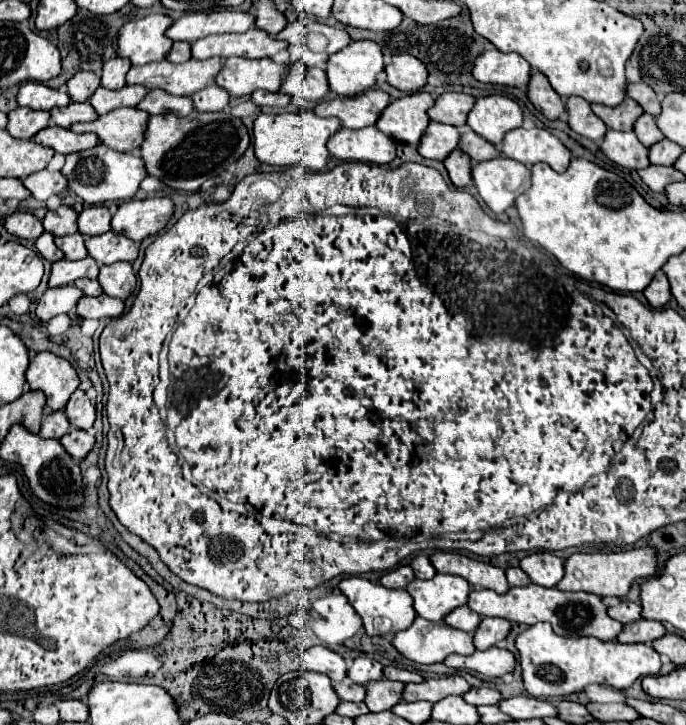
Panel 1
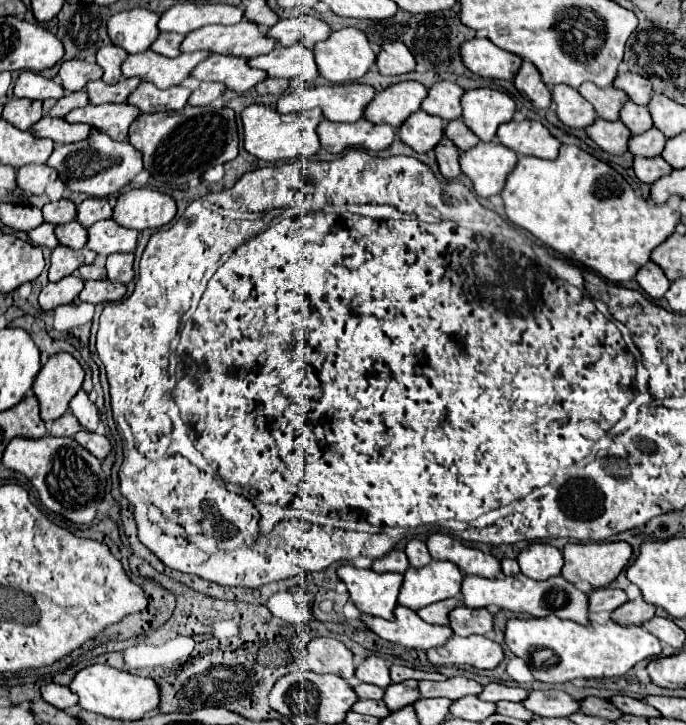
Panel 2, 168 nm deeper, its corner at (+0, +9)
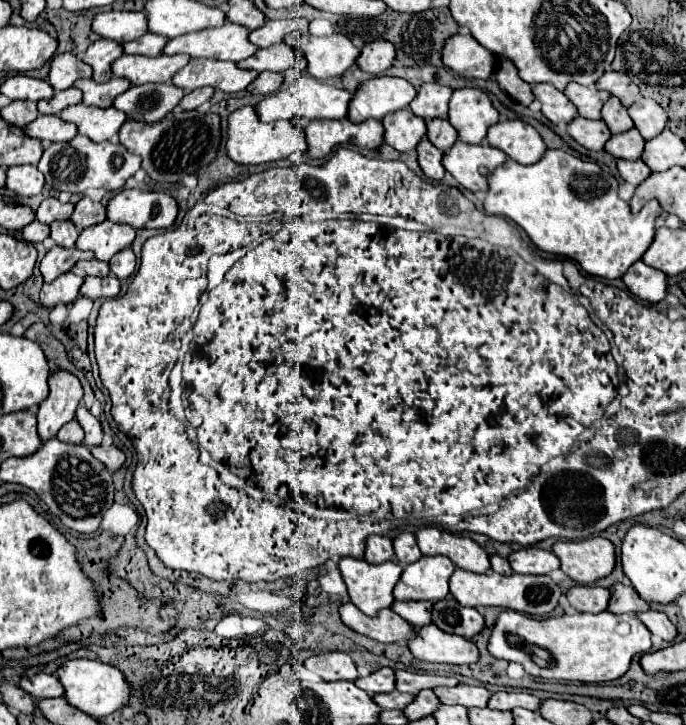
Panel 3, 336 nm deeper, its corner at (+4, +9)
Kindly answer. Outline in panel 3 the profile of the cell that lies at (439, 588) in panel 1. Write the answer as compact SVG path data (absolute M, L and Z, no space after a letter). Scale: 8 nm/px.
M423 556L403 570L393 596L395 600L443 600L453 572L455 566L447 556Z

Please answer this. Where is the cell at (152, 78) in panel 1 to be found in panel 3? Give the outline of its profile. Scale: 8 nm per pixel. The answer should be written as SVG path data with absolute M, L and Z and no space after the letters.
M123 54L113 62L113 74L131 80L131 84L147 84L147 82L171 82L171 78L189 62L187 54L167 56L161 54L157 58L149 56L129 56Z

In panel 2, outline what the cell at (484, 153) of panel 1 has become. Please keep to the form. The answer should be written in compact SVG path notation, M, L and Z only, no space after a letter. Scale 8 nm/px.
M461 118L445 122L443 134L459 148L459 152L465 152L465 150L473 148L475 144L479 144L479 138L473 132L469 132L469 128L463 124Z

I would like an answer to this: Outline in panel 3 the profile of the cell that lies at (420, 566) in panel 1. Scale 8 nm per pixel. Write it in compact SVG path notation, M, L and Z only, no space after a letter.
M403 532L393 540L393 548L395 548L395 556L399 562L403 564L411 564L417 562L421 558L421 550L417 546L417 540L413 534Z

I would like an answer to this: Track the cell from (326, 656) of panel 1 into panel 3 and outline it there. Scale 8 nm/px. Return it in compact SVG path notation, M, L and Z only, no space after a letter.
M319 652L305 660L305 668L317 672L323 680L335 682L335 680L355 680L357 668L347 652Z

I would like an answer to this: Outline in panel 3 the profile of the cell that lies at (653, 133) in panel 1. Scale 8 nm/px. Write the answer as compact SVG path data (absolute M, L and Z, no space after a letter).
M611 96L607 102L605 102L605 106L603 106L603 120L607 122L607 126L609 126L609 130L613 132L613 134L621 134L621 132L627 132L627 130L631 130L635 124L629 120L629 116L627 116L627 108L623 108L623 104L621 104L621 100L617 98L617 96Z

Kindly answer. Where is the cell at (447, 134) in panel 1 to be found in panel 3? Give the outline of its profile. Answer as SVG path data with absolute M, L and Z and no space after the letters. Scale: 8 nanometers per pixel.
M409 108L391 112L383 118L385 142L399 152L411 152L427 134L427 124L423 118L415 116Z

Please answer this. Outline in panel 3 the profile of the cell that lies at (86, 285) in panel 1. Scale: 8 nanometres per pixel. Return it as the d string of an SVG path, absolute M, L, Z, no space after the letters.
M87 260L87 262L77 262L73 268L75 274L85 276L107 276L109 274L109 264L101 262L101 260Z

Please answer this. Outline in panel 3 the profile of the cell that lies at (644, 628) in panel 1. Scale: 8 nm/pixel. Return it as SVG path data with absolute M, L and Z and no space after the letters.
M615 584L615 590L611 594L607 610L613 614L639 614L639 612L647 612L649 604L639 598L635 588Z

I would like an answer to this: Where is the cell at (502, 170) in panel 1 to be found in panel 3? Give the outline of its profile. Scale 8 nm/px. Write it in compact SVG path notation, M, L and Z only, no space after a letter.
M457 142L443 154L443 166L453 178L471 192L485 192L487 190L487 176L481 174L481 166L493 172L499 164L507 160L503 150L497 150L489 144L471 146L467 142Z

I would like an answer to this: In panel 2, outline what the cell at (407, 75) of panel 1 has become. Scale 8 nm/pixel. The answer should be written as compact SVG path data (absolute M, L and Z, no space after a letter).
M387 42L381 46L381 52L377 54L377 68L385 76L397 76L405 72L415 70L415 58L411 56L409 48L405 48L399 42Z

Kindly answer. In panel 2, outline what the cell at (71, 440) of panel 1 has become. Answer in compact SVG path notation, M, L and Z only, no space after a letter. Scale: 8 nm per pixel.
M81 430L75 434L75 440L87 448L93 456L97 456L99 460L105 460L111 452L111 442L105 438L105 436L99 436L95 432L87 432L87 430Z

